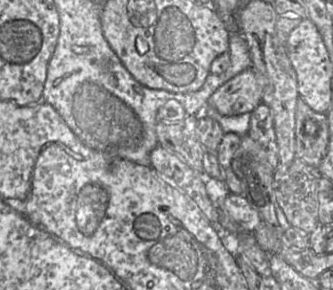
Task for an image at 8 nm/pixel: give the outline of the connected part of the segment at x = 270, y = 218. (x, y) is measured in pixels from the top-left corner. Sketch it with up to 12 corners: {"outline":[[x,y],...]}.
{"outline":[[261,102],[231,160],[241,195],[278,236],[273,190],[279,162],[273,119]]}

